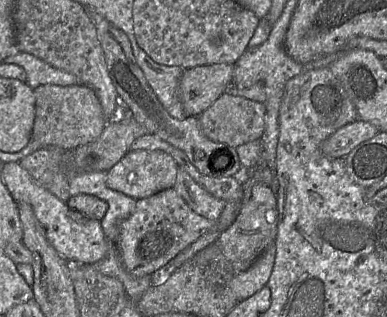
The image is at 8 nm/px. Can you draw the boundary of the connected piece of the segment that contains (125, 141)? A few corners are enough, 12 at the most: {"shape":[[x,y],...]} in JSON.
{"shape":[[109,121],[71,150],[40,148],[19,164],[59,200],[73,172],[107,172],[145,127]]}

